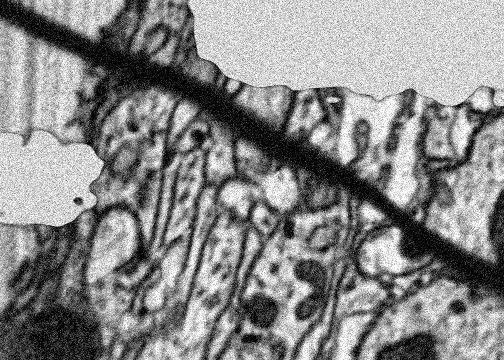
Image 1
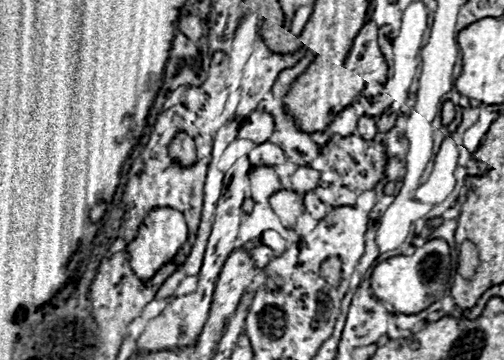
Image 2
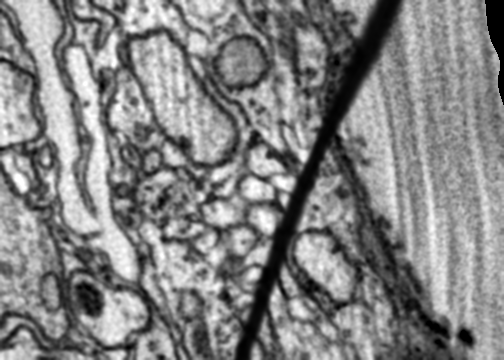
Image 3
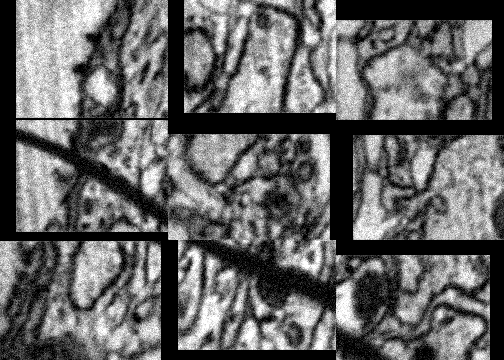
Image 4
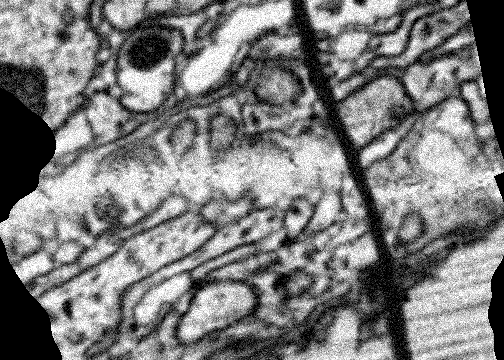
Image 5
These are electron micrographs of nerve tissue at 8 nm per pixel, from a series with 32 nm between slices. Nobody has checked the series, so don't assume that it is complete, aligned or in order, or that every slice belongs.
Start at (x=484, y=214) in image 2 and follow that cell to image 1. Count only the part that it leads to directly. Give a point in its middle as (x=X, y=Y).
(x=462, y=234)

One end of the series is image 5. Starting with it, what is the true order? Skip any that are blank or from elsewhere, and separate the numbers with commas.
5, 1, 4, 2, 3

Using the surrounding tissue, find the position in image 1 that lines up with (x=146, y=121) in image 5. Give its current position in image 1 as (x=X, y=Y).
(x=347, y=263)

